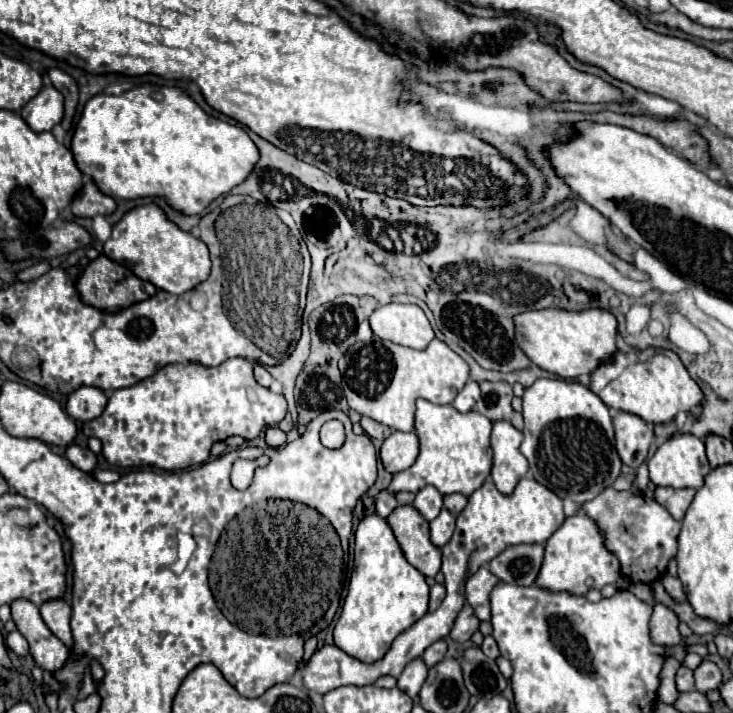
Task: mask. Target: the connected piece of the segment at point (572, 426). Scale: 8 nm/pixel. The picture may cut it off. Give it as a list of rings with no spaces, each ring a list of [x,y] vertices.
[[[540,378],[524,396],[524,442],[522,454],[530,464],[532,478],[576,504],[594,500],[620,476],[620,456],[614,446],[614,428],[608,406],[578,382]]]

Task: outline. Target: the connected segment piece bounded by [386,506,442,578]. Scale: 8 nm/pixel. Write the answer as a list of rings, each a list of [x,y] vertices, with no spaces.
[[[398,506],[386,520],[392,526],[406,560],[424,576],[434,578],[440,572],[442,552],[430,540],[428,520],[412,506]]]

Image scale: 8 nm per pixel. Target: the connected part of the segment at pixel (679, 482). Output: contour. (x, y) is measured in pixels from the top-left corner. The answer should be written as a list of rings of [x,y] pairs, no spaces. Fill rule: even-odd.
[[[682,434],[674,436],[668,442],[664,442],[656,454],[648,462],[650,468],[650,480],[656,486],[670,486],[670,488],[702,488],[704,486],[704,476],[710,472],[710,464],[706,458],[706,446],[700,438]]]

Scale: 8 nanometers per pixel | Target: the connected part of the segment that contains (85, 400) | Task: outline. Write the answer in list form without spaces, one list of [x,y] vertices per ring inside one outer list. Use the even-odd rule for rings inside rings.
[[[82,386],[68,396],[66,412],[74,420],[88,422],[88,420],[96,420],[96,416],[100,416],[100,412],[104,412],[106,404],[108,404],[108,398],[106,398],[104,390],[92,388],[92,386]]]

